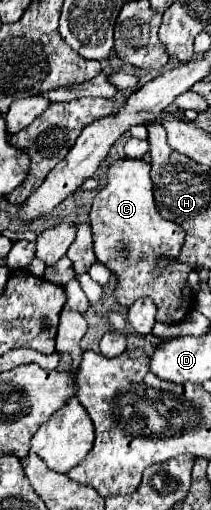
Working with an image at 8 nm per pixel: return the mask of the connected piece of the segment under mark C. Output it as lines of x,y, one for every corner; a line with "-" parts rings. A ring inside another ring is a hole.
125,158
109,166
107,184
97,192
91,208
91,228
97,260
117,276
115,298
129,306
137,298
151,298
157,306
157,322
175,324
189,316
195,304
195,294
187,286
187,276
195,270
177,260
183,246
183,228
161,218
153,198
149,178
151,166
145,160
-
161,256
171,258
165,268
157,266

